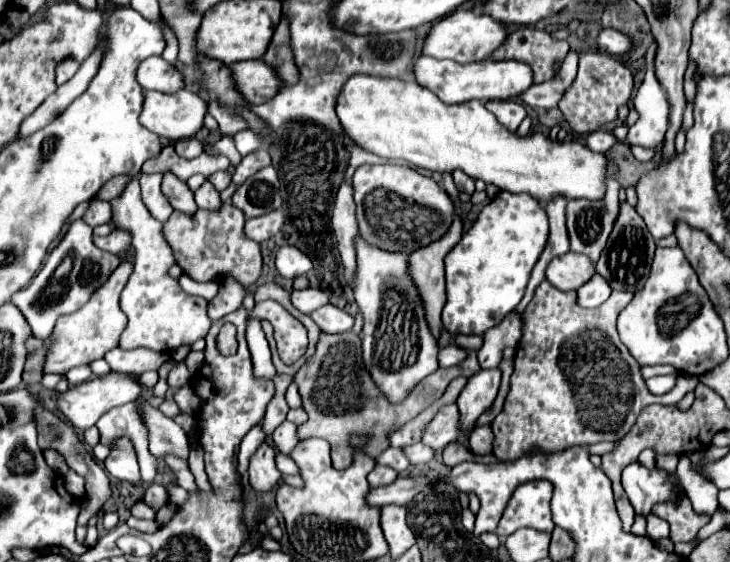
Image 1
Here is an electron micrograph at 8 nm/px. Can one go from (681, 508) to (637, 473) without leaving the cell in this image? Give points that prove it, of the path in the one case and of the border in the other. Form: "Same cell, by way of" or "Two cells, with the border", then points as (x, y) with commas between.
Two cells, with the border (652, 513), (652, 509), (654, 509), (654, 507), (658, 505), (659, 502), (675, 501), (680, 495)

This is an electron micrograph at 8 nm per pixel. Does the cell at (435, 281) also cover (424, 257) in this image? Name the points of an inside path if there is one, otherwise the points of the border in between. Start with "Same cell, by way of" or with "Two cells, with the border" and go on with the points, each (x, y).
Same cell, by way of (436, 267)

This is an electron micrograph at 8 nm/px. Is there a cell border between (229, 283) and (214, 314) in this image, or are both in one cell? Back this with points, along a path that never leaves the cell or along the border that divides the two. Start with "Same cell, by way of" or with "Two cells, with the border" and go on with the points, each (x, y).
Same cell, by way of (230, 307)

